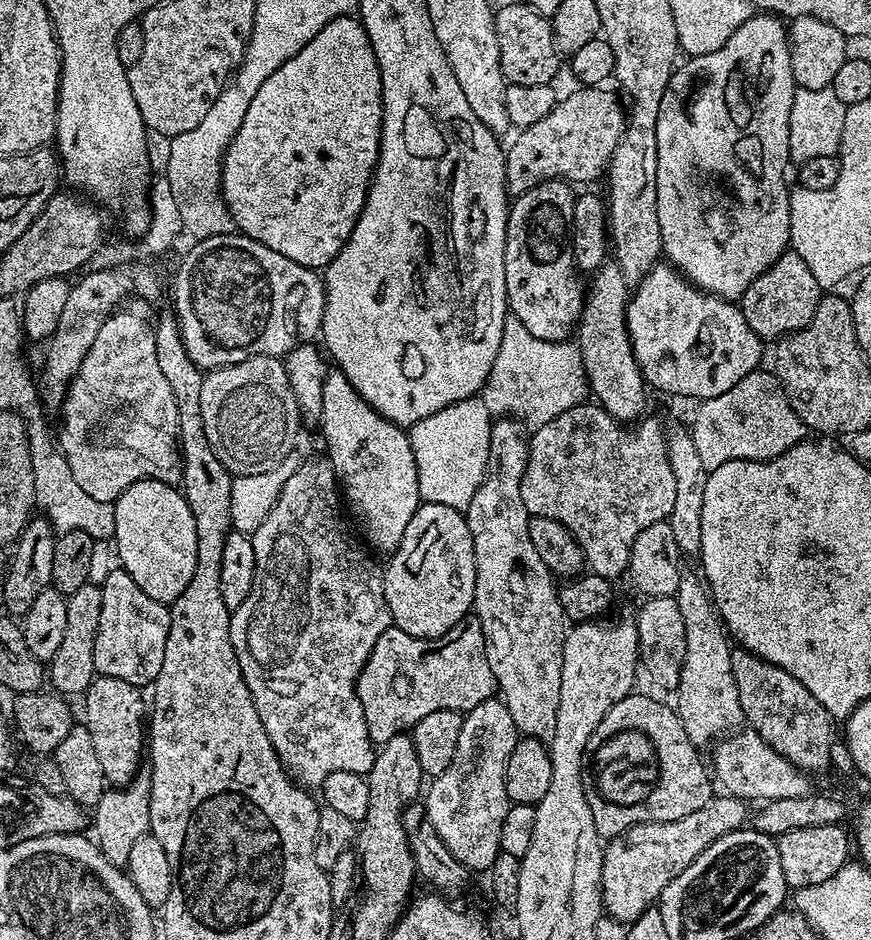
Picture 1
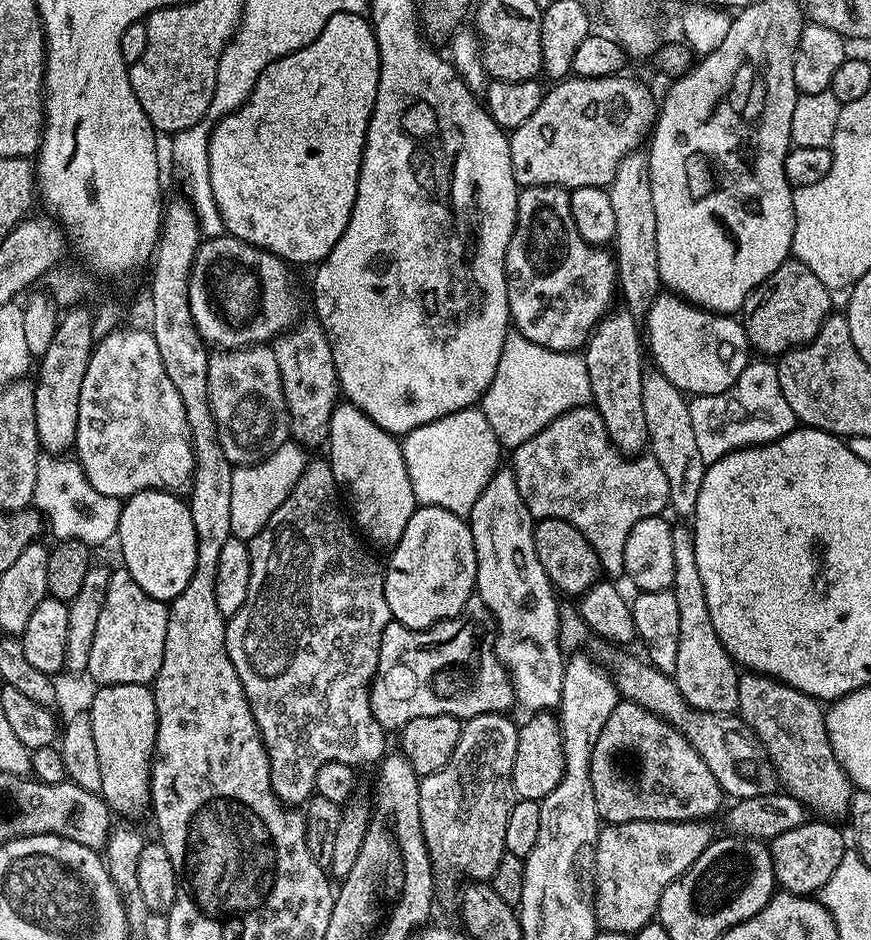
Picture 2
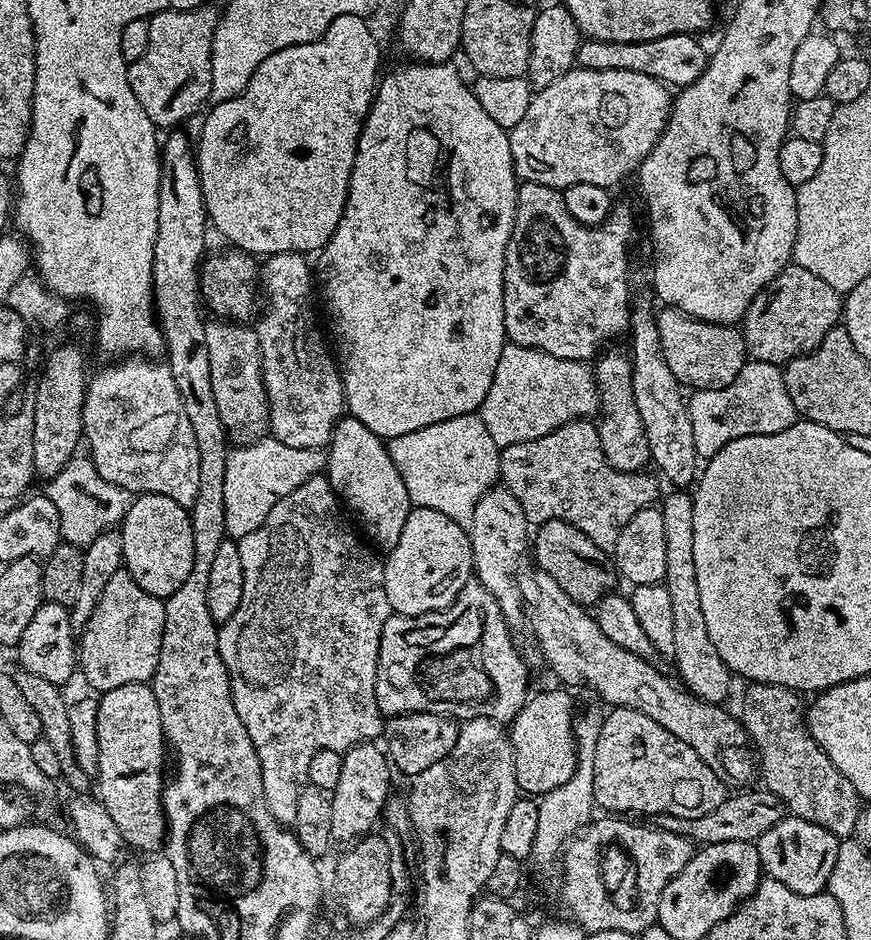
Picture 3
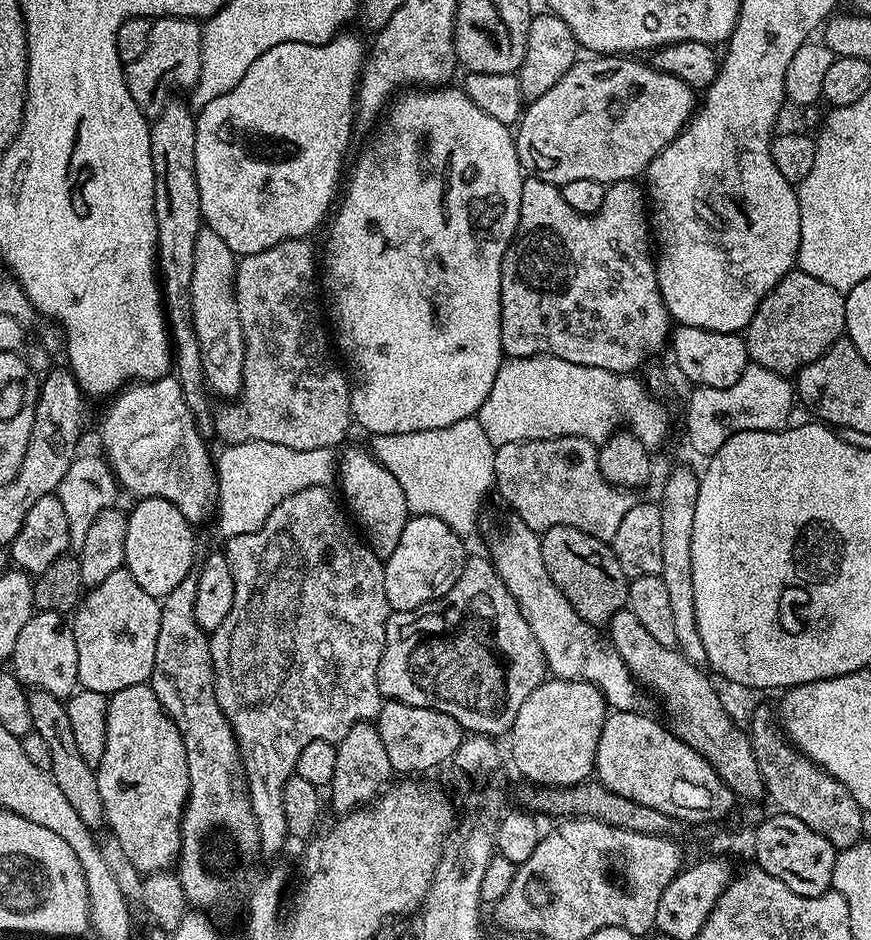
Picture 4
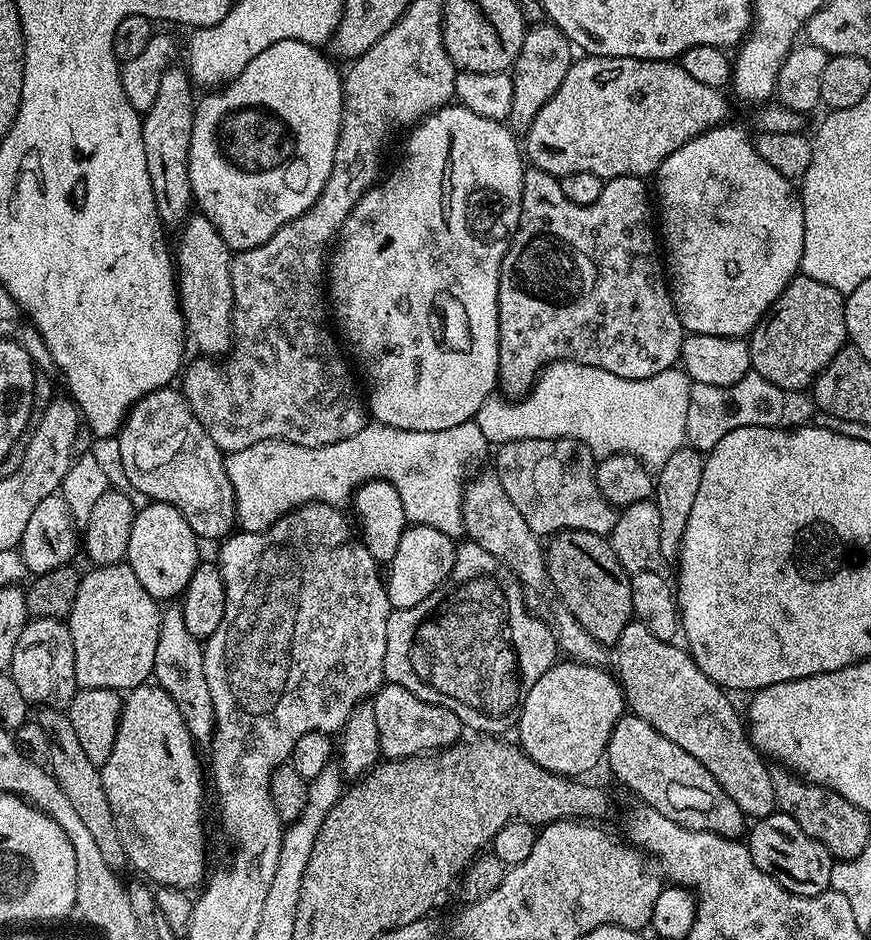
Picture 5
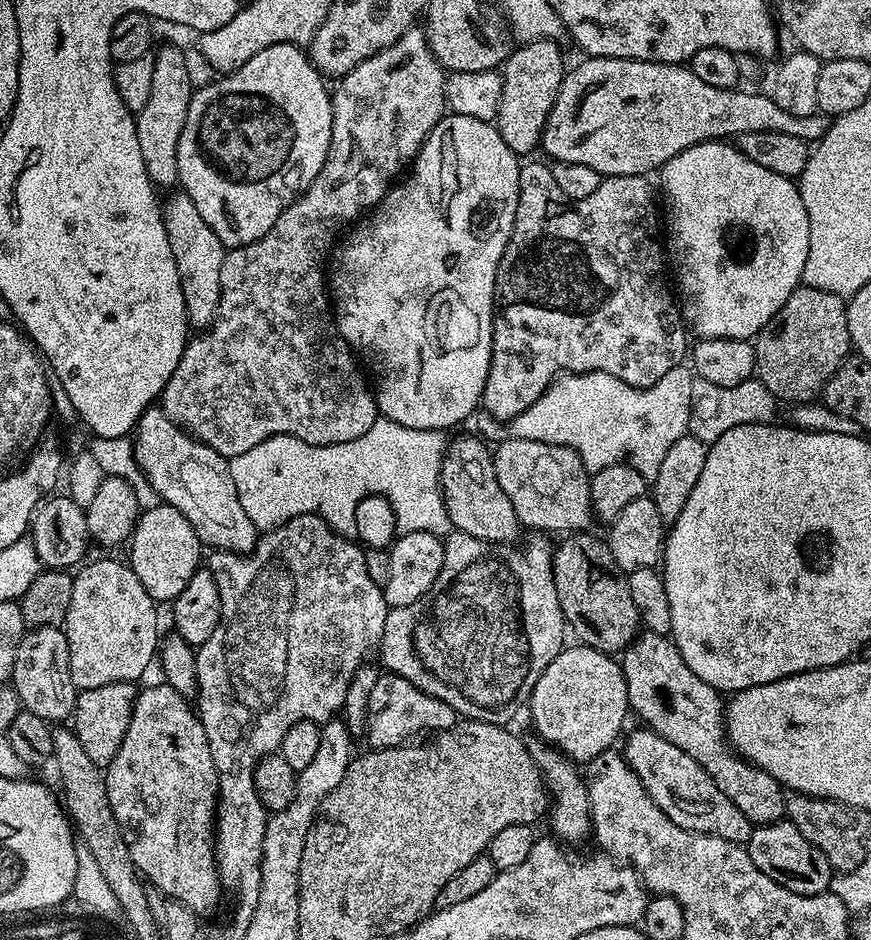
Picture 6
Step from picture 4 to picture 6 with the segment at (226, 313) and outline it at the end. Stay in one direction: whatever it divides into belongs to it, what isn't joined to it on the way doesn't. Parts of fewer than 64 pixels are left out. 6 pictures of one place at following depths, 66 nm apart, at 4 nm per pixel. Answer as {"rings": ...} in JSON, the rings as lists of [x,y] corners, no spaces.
{"rings":[[[178,192],[168,204],[166,202],[162,211],[167,241],[170,242],[171,254],[178,266],[189,325],[193,329],[203,330],[216,319],[216,311],[220,305],[222,262],[226,249],[213,228],[203,221],[193,200],[183,192]]]}

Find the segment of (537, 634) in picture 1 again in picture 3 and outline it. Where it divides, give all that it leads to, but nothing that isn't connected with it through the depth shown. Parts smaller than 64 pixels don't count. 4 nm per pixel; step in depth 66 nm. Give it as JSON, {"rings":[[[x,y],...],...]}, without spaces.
{"rings":[[[494,486],[478,502],[474,509],[474,518],[470,525],[472,537],[472,567],[475,579],[498,602],[502,614],[510,622],[523,617],[526,612],[522,603],[522,584],[516,575],[524,564],[524,559],[530,556],[530,525],[522,506],[518,506],[518,498],[510,494],[503,486]]]}

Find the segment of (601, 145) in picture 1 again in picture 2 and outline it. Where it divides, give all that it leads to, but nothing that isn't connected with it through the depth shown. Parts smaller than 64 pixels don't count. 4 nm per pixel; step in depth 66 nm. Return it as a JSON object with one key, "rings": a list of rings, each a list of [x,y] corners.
{"rings":[[[617,74],[607,76],[606,78],[582,78],[573,75],[571,78],[565,78],[559,82],[553,83],[551,87],[545,91],[544,98],[538,110],[534,110],[534,114],[530,114],[530,118],[526,118],[526,122],[522,122],[522,126],[511,129],[508,137],[508,145],[510,146],[510,162],[514,170],[514,178],[517,185],[527,186],[530,184],[557,184],[559,188],[567,188],[569,190],[578,186],[598,186],[599,188],[608,188],[611,185],[614,174],[618,170],[618,162],[622,162],[622,158],[626,158],[630,153],[637,151],[645,143],[646,137],[651,133],[655,123],[658,111],[657,97],[652,97],[652,92],[644,84],[639,84],[636,80],[631,80],[625,74]]]}

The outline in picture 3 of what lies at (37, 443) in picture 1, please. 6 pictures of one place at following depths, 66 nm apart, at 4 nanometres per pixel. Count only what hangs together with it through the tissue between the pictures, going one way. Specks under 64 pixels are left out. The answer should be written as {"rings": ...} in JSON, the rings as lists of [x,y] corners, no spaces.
{"rings":[[[74,458],[58,474],[47,481],[46,494],[54,502],[60,519],[60,538],[65,544],[72,544],[81,550],[90,546],[98,534],[115,529],[128,513],[129,493],[114,482],[106,482],[102,474],[92,465],[91,459]]]}

